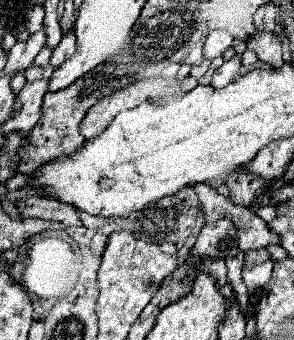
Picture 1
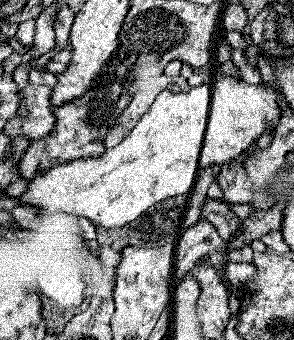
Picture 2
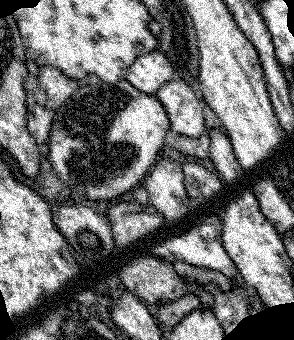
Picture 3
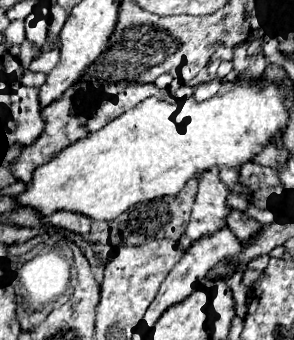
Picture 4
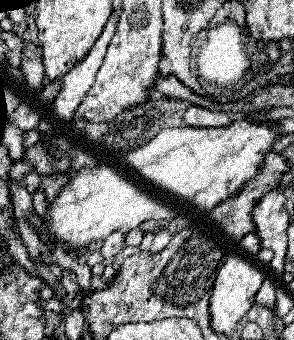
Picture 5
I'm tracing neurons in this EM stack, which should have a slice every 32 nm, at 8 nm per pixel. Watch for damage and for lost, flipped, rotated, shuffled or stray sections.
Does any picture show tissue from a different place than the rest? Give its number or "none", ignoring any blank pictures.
3

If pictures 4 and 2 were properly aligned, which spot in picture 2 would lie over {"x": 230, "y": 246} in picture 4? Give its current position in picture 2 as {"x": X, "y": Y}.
{"x": 211, "y": 240}

